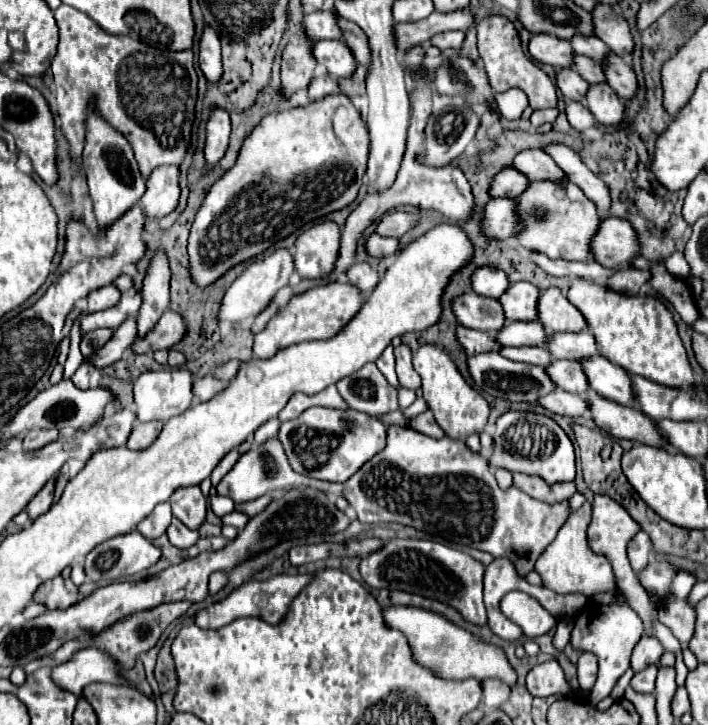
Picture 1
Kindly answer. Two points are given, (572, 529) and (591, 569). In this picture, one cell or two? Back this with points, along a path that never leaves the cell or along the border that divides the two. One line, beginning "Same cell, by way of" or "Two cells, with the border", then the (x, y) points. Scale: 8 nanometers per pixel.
Same cell, by way of (575, 551)

